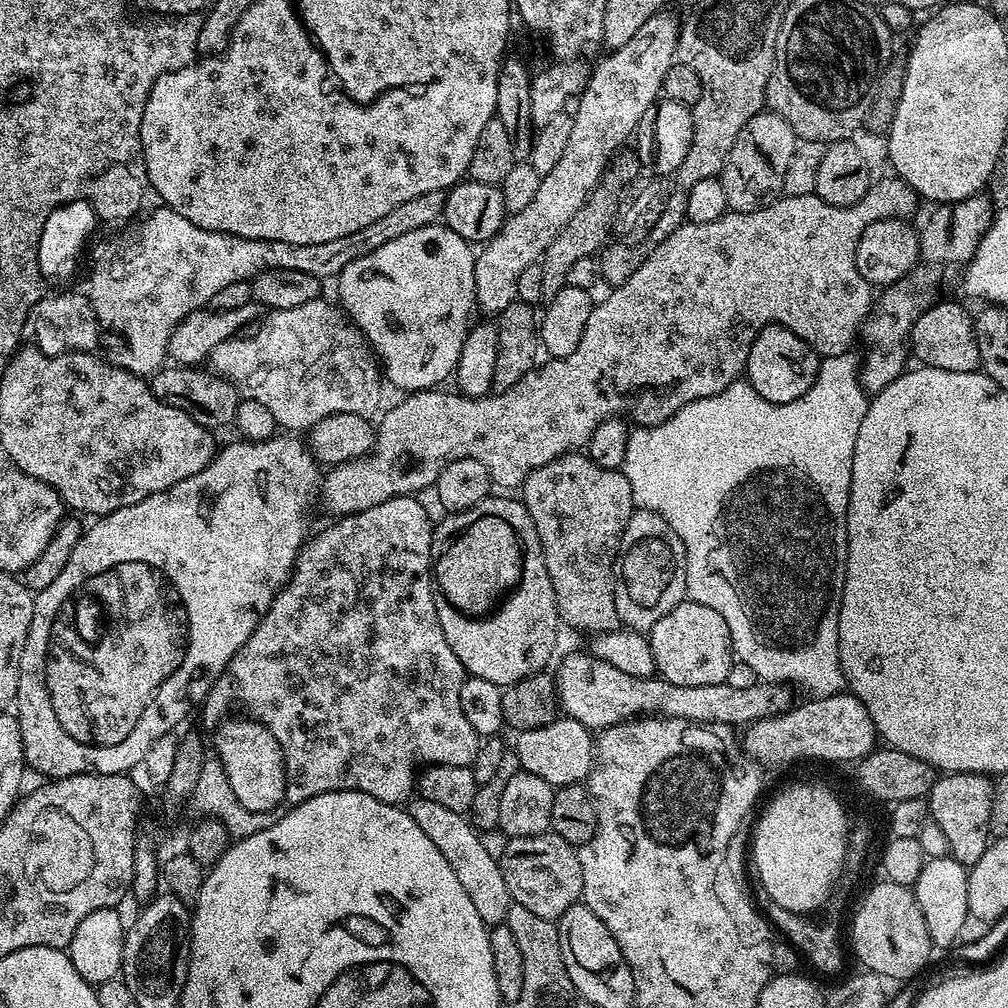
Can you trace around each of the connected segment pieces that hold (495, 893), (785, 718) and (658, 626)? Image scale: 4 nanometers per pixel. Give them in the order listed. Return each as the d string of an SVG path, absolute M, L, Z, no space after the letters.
M423 798L413 799L406 810L412 815L414 822L422 826L426 838L430 838L430 842L434 842L438 850L442 850L442 858L450 862L450 870L454 870L458 882L462 882L470 903L474 910L478 910L478 918L482 918L482 922L489 926L505 923L514 901L510 890L506 890L506 878L502 878L499 859L482 847L480 832L472 827L471 819L465 813L449 810L438 802Z
M845 690L834 694L833 696L817 696L815 698L805 699L805 704L797 703L795 706L788 709L786 712L780 713L779 716L767 716L761 720L756 720L753 724L747 725L742 732L742 747L753 760L759 762L761 765L767 766L767 764L792 764L795 760L829 760L832 764L844 764L847 760L852 760L851 762L859 762L864 759L864 757L869 756L871 752L877 747L878 737L876 734L876 727L874 722L870 718L870 714L866 710L866 706L862 706L862 702L857 696L853 696L851 692Z
M685 599L666 618L654 622L648 641L654 654L656 671L674 686L714 686L727 681L730 666L734 663L730 630L722 614Z

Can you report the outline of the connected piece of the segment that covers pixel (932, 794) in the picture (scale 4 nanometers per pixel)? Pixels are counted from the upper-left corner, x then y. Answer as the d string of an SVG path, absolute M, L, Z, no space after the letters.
M949 772L941 775L928 792L926 803L930 820L938 824L939 829L946 834L947 851L953 860L965 866L971 866L982 858L982 854L990 843L989 828L991 826L991 800L993 781L982 772Z

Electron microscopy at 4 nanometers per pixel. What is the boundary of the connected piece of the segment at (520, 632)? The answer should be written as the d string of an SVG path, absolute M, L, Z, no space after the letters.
M489 494L484 497L486 508L508 516L510 524L514 524L520 530L520 536L528 552L524 588L534 588L528 594L524 592L524 596L530 598L522 598L522 572L520 572L512 584L508 584L502 592L496 594L502 614L498 614L492 622L468 626L466 620L462 620L456 612L452 612L452 608L446 606L446 602L434 600L434 606L438 610L438 622L442 626L442 634L446 642L450 642L450 650L458 654L458 662L462 662L465 673L468 676L486 678L486 682L507 686L519 682L525 676L543 673L548 668L547 664L553 663L552 655L556 652L556 627L561 627L562 621L560 613L556 611L554 586L546 570L538 530L526 510L523 499L516 497L515 500L512 497L515 495L512 494L496 495L500 496Z

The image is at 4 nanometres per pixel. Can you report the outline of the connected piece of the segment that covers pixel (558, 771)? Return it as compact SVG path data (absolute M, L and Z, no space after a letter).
M555 718L536 729L526 729L516 736L514 751L520 759L520 767L530 774L538 774L546 783L579 784L587 781L596 762L596 745L593 729L582 726L582 722L567 718Z

